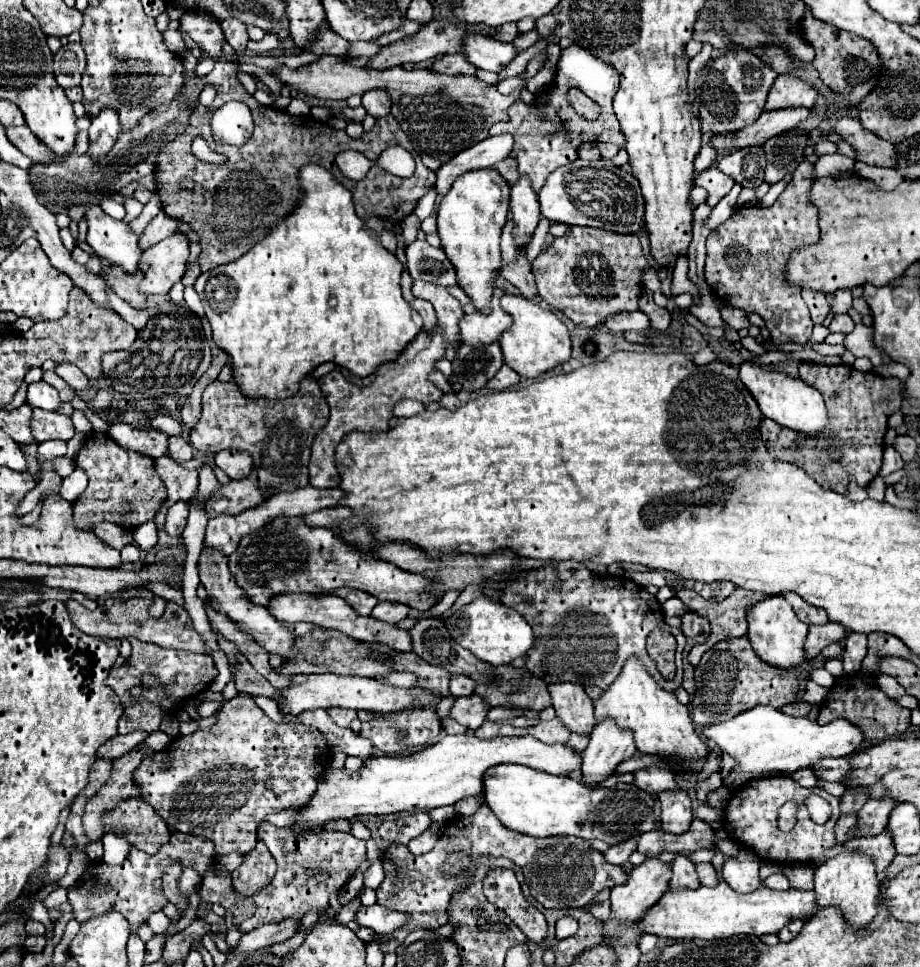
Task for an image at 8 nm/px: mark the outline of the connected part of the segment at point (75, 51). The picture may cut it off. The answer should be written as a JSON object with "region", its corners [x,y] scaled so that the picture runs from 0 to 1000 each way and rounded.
{"region":[[[74,46],[67,48],[61,56],[59,56],[59,77],[61,77],[61,85],[67,91],[76,91],[76,89],[87,89],[87,81],[89,81],[89,72],[93,68],[93,58],[91,58],[91,50],[87,46]]]}

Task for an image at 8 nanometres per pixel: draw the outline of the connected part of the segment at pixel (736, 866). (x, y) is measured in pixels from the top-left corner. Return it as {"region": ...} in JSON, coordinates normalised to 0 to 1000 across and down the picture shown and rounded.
{"region":[[[807,879],[802,885],[791,887],[787,891],[785,908],[800,922],[820,922],[826,916],[824,898],[826,898],[826,887],[820,881]]]}

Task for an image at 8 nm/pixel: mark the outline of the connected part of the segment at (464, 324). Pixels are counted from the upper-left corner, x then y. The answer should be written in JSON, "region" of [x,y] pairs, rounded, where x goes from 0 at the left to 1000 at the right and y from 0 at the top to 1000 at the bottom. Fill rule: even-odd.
{"region":[[[537,300],[533,325],[515,323],[504,327],[500,331],[500,345],[504,356],[535,356],[554,337],[557,337],[557,329],[543,319],[543,306],[539,306],[539,300]]]}

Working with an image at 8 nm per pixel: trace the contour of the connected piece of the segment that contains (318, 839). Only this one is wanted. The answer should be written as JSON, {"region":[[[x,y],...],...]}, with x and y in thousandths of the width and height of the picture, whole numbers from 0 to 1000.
{"region":[[[283,850],[280,869],[291,875],[302,893],[302,900],[296,912],[274,927],[278,943],[259,958],[263,966],[293,953],[326,953],[337,941],[346,941],[346,953],[354,953],[359,927],[367,925],[385,904],[389,893],[398,889],[398,871],[385,867],[378,860],[320,860],[320,856],[315,854],[302,856],[293,850]]]}

